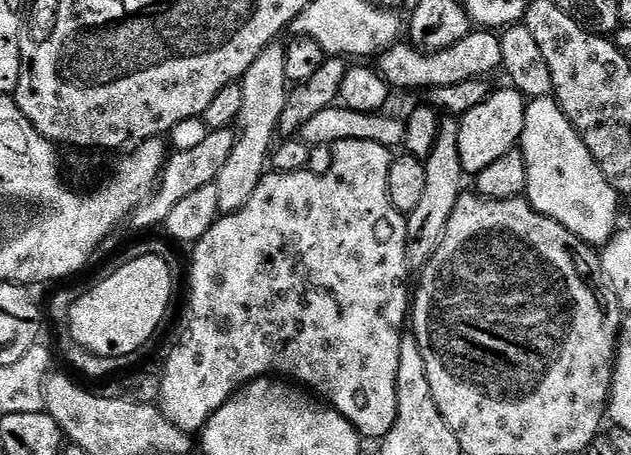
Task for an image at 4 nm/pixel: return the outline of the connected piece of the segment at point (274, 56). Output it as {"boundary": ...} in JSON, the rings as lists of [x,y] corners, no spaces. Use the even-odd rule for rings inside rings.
{"boundary":[[[274,42],[267,45],[263,54],[259,54],[259,58],[255,58],[255,62],[251,62],[251,66],[247,66],[239,83],[243,90],[243,110],[235,125],[236,136],[231,146],[231,154],[227,154],[227,163],[224,164],[223,170],[219,170],[215,181],[219,190],[219,210],[222,214],[238,212],[243,210],[243,206],[247,206],[247,198],[251,198],[251,194],[255,194],[255,186],[259,186],[261,177],[265,175],[267,165],[270,163],[271,153],[275,147],[273,136],[278,135],[279,118],[283,114],[283,106],[291,91],[291,85],[287,78],[285,44]]]}

